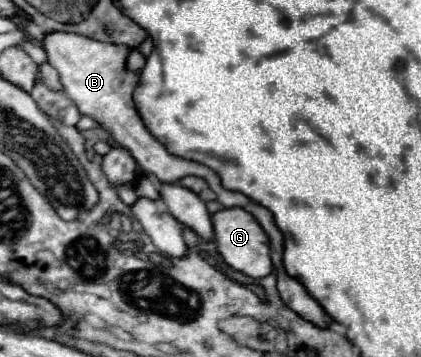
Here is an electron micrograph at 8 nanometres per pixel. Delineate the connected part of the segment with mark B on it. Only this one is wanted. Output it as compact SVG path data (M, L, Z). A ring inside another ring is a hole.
M53 32L43 40L43 48L47 52L49 64L59 72L65 94L77 104L81 114L95 118L105 130L109 130L113 134L113 138L117 140L117 144L127 148L133 154L133 158L137 160L137 164L141 166L143 172L153 172L161 182L177 182L177 180L181 180L183 176L189 176L189 174L199 176L199 178L207 180L211 190L217 194L217 200L225 208L249 210L249 214L253 214L257 218L257 222L261 224L265 234L269 234L271 260L273 260L273 266L275 266L275 272L277 272L277 290L279 290L283 302L291 310L301 314L303 318L311 320L313 324L317 324L317 326L327 324L329 318L323 312L323 308L309 296L305 286L299 280L291 278L283 268L283 234L275 226L273 214L267 208L263 208L261 204L249 200L245 194L225 190L221 186L219 174L215 174L209 166L193 162L193 160L177 158L175 154L169 154L169 150L165 150L165 146L161 146L161 142L157 142L157 138L153 138L153 134L149 134L149 128L141 122L141 116L137 114L137 108L135 108L135 102L133 102L133 92L139 86L139 76L133 70L127 68L127 58L129 58L129 52L131 52L127 46L99 42L99 40L79 36L79 34Z

